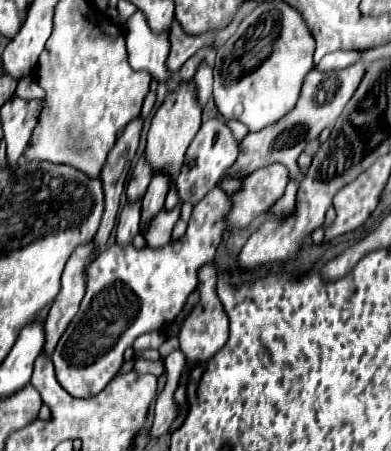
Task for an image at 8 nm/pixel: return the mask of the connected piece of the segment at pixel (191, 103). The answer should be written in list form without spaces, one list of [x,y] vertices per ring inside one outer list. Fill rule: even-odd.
[[[182,82],[174,92],[168,92],[162,106],[152,116],[152,124],[148,130],[148,146],[146,146],[146,158],[150,160],[154,172],[168,170],[172,174],[172,188],[166,196],[166,210],[172,210],[178,204],[178,196],[174,196],[174,176],[178,176],[178,168],[182,168],[184,154],[194,140],[196,132],[200,130],[200,116],[202,108],[198,106],[196,98],[196,86],[190,82]]]

